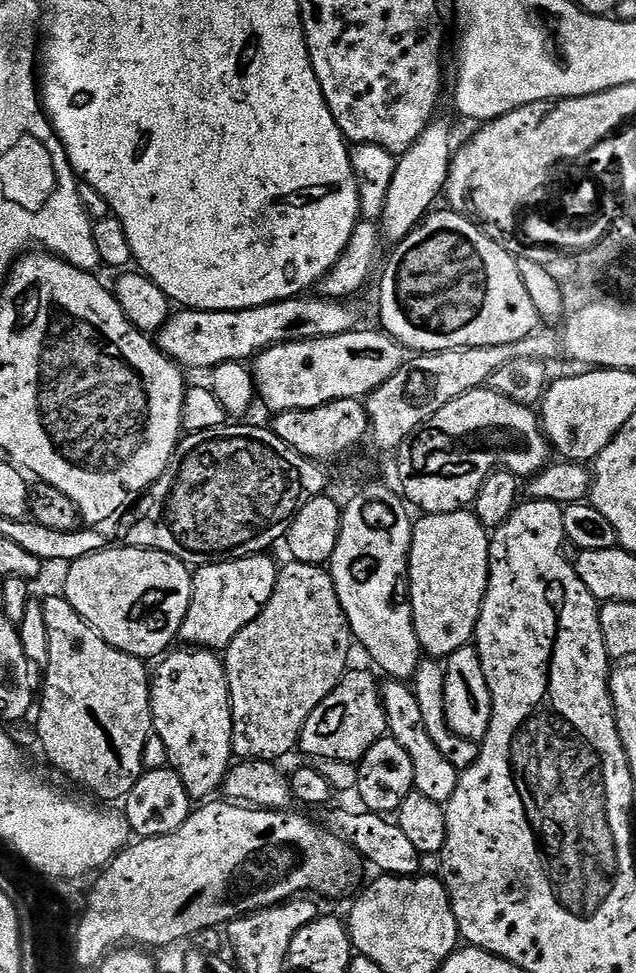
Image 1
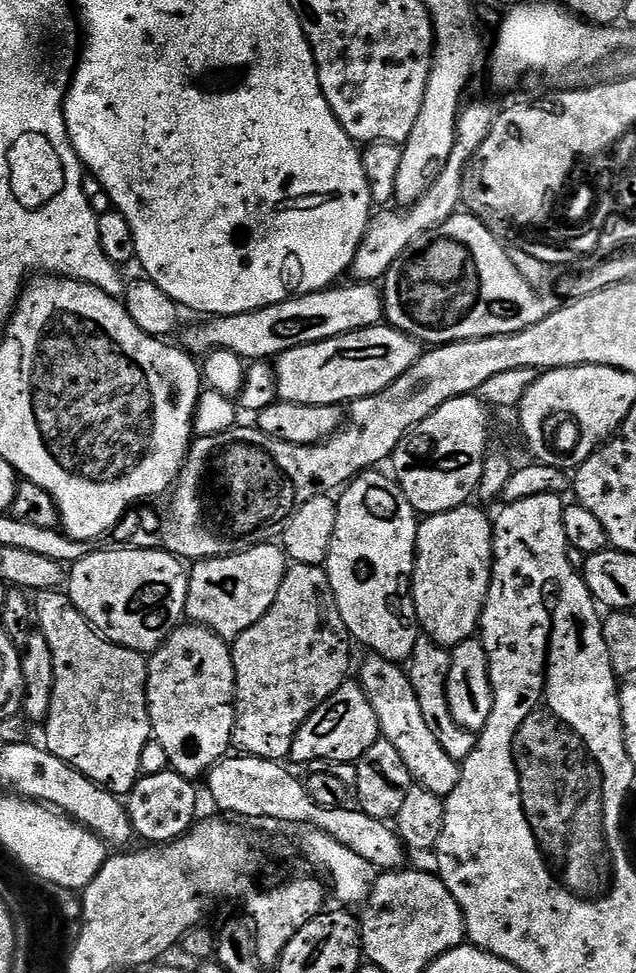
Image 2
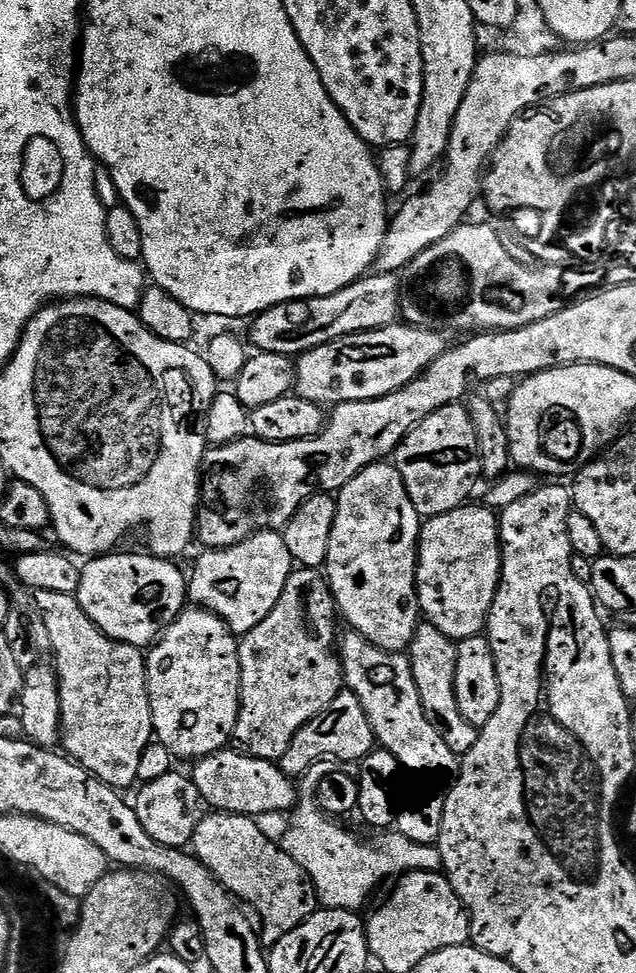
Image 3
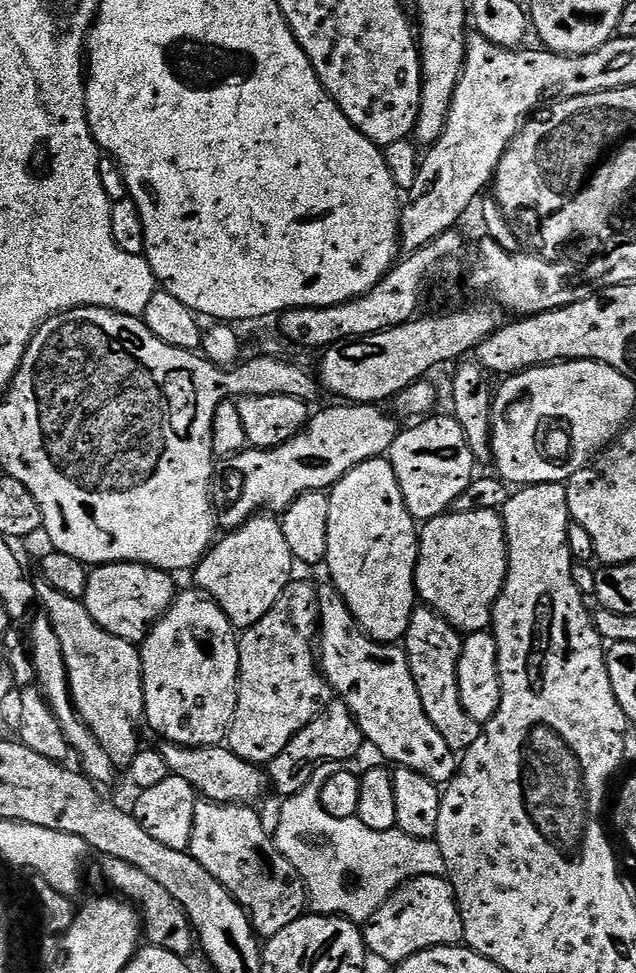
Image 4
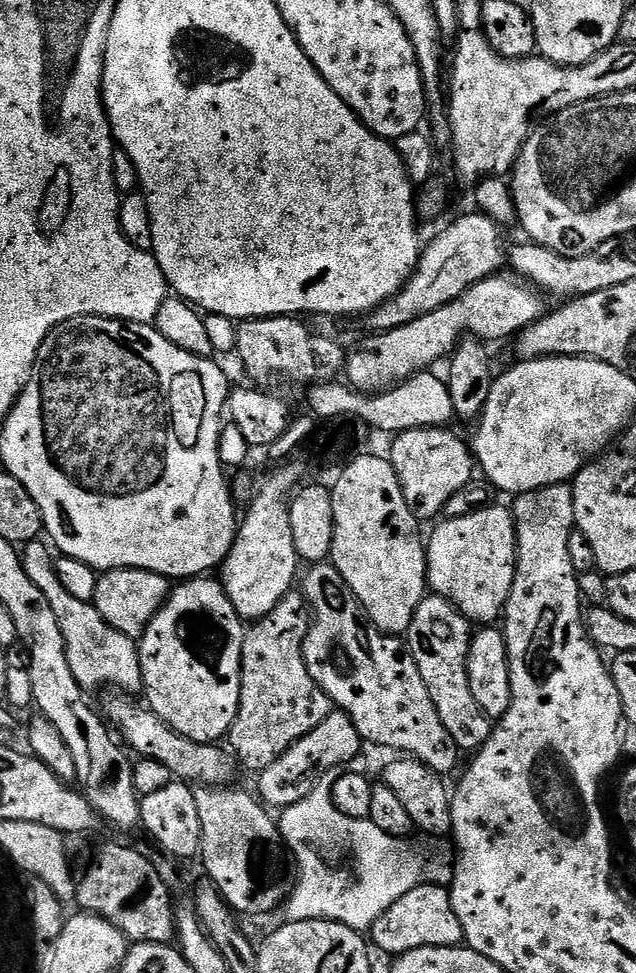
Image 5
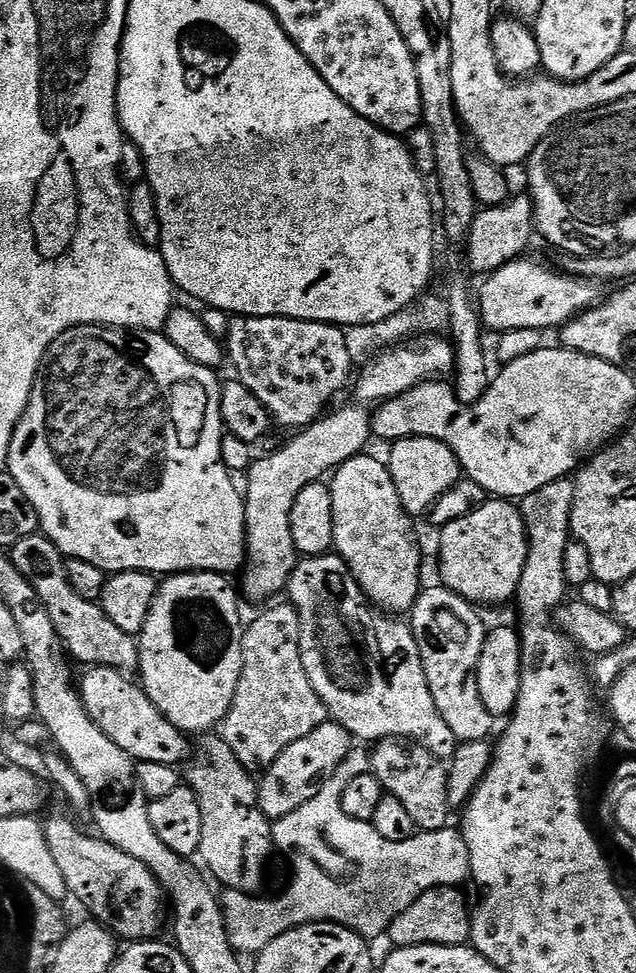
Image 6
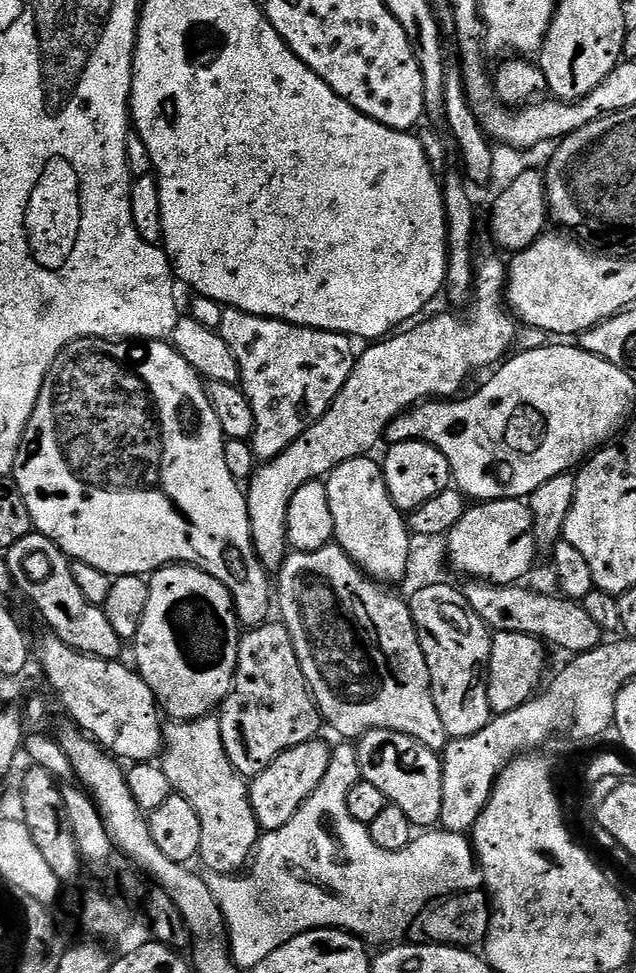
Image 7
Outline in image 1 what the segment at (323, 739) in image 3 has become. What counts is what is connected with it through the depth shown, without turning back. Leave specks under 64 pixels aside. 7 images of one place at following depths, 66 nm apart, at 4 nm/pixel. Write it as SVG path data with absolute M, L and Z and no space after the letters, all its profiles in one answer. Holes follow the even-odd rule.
M349 670L304 723L298 748L320 760L345 760L352 766L363 758L374 742L385 739L387 732L388 719L381 685L376 685L375 678L368 672Z

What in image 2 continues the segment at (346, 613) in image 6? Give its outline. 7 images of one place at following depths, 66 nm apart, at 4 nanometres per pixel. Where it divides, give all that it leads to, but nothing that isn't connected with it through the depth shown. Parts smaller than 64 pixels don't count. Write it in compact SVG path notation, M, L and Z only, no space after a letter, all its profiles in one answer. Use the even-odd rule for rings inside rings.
M375 654L360 668L358 683L364 687L364 693L370 698L370 706L374 706L374 714L378 714L380 735L402 754L402 762L410 770L413 781L419 787L430 790L430 794L447 797L458 786L460 764L442 750L438 738L434 738L430 726L426 726L426 718L422 718L422 710L418 707L418 698L414 694L414 686L410 682L407 671L395 660L383 660Z

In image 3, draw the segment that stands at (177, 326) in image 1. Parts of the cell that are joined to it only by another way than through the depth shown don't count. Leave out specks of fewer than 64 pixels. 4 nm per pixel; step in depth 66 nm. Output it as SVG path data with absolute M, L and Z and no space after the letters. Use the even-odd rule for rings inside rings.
M377 271L338 290L338 294L311 296L305 300L282 302L260 313L251 321L251 347L257 352L299 358L303 352L309 352L343 336L349 336L355 332L373 332L379 328L388 328L391 324L397 323L401 315L401 295L401 277L391 272Z

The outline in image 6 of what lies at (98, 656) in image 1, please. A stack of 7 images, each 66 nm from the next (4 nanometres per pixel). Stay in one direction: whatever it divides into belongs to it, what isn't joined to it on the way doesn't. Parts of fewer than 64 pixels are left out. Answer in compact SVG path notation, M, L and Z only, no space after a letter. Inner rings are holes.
M43 534L22 538L22 542L10 549L10 559L18 574L22 574L22 578L26 578L34 590L38 590L38 598L42 598L46 610L50 610L54 630L58 630L60 641L75 663L77 660L83 666L116 668L125 674L135 673L139 669L140 645L137 637L118 630L97 601L82 598L82 594L70 586L66 557L52 540Z

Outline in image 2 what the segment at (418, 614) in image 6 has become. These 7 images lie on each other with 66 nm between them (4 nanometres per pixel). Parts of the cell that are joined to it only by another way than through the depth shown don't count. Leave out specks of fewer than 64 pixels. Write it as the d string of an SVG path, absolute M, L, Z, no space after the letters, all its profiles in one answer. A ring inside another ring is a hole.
M421 635L419 642L414 646L414 654L407 661L406 671L410 682L414 686L414 694L418 698L418 707L422 710L422 718L426 718L426 726L430 726L434 738L457 762L463 762L474 754L476 749L477 733L466 730L454 722L454 714L450 714L450 698L448 697L448 675L450 674L450 662L452 653L440 644L435 644L431 638Z

